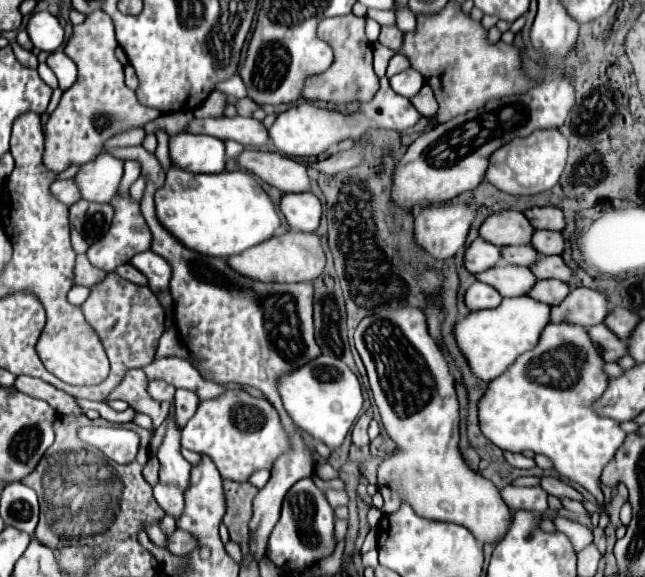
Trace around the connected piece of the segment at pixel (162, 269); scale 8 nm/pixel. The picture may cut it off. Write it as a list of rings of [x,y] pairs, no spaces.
[[[143,251],[143,253],[135,255],[135,259],[131,259],[131,263],[149,279],[149,287],[153,291],[167,289],[169,279],[171,279],[171,267],[167,265],[167,261],[163,257],[155,255],[153,251]]]

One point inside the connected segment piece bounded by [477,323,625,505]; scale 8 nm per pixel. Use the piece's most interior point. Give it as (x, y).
(542, 402)

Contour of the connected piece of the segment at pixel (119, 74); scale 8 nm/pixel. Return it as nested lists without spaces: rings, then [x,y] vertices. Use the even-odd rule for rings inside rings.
[[[93,11],[81,25],[73,25],[73,33],[63,51],[75,61],[79,75],[77,81],[63,93],[59,107],[49,115],[43,153],[47,169],[61,173],[73,163],[89,163],[99,155],[107,139],[121,131],[143,127],[161,115],[157,109],[141,105],[135,91],[125,85],[123,65],[115,59],[115,47],[117,39],[113,21],[103,11]]]

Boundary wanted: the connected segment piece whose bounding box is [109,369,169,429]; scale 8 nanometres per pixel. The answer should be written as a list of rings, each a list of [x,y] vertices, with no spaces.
[[[131,369],[119,383],[119,387],[109,395],[109,399],[121,399],[129,403],[129,407],[133,407],[135,411],[149,415],[153,419],[153,429],[157,429],[169,413],[169,403],[153,401],[147,393],[147,385],[149,379],[147,375],[143,375],[143,369]]]

